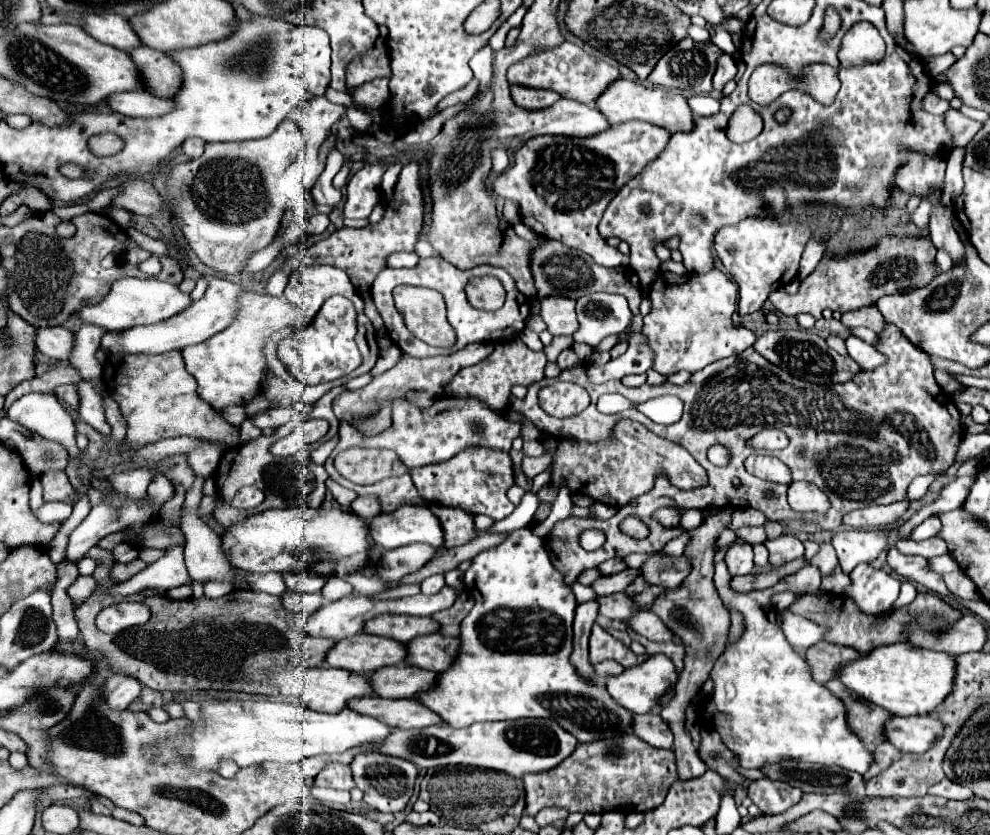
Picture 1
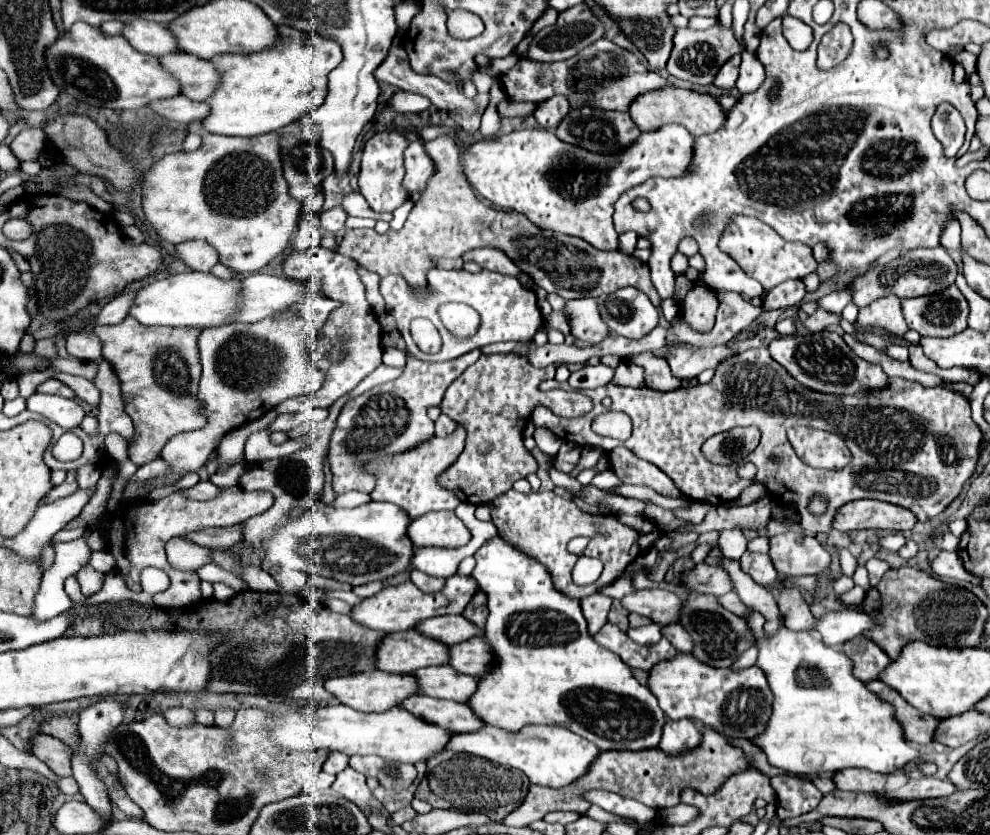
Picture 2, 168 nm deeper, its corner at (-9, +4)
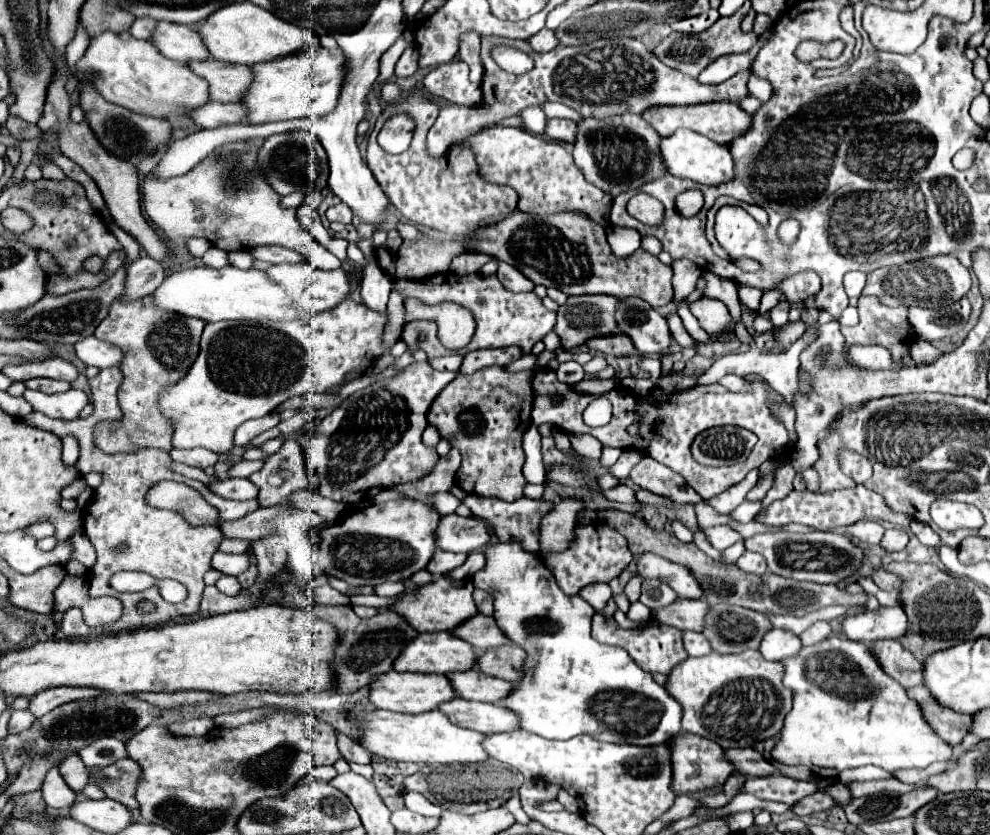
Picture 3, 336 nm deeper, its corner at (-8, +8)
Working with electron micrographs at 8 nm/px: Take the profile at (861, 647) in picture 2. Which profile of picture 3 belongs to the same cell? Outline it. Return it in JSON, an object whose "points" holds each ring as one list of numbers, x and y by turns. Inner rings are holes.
{"points":[[879,640,873,644,873,652,879,658,883,670,895,678,901,686,921,686,923,678,923,662,913,658,909,650,905,650,897,640]]}

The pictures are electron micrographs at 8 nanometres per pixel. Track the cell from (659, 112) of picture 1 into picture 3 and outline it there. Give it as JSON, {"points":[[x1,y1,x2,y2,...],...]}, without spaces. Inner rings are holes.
{"points":[[713,102,713,104,697,104,697,106,659,106,655,108,655,114,647,110,643,118,661,134,669,136,679,128,689,128,693,132,705,134,707,138,719,142,719,144,731,144,733,138,739,138,745,134,751,126,751,114,747,114,739,104,735,106,733,102]]}

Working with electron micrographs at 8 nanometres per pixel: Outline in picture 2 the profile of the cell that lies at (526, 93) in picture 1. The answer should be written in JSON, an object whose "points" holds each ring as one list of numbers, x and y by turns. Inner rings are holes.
{"points":[[554,96,554,98,548,98,546,102,536,104,534,118,540,126,554,130,560,124,560,120,568,114,568,110,570,110,570,104,566,102,566,98]]}

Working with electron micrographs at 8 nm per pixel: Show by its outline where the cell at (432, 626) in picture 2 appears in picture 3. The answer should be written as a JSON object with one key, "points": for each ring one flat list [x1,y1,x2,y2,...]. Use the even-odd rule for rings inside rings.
{"points":[[477,614,475,618,469,618,461,626,457,626,451,634,457,634,461,640,471,642,471,646,477,650,477,654,483,654,489,648,509,644,509,638,495,624,495,618,485,616,485,614]]}

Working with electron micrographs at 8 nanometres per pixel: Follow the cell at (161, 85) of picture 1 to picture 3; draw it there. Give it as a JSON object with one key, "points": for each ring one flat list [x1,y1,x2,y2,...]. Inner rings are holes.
{"points":[[205,60,189,64,195,74,209,82,209,94,217,102,241,102,245,90,253,82,253,72,249,66]]}

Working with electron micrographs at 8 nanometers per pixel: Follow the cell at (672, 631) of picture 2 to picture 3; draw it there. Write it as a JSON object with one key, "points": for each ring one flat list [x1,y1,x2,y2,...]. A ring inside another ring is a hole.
{"points":[[683,632,683,642,685,642,685,650,689,656,705,656,713,652,709,646,709,640,703,634]]}

